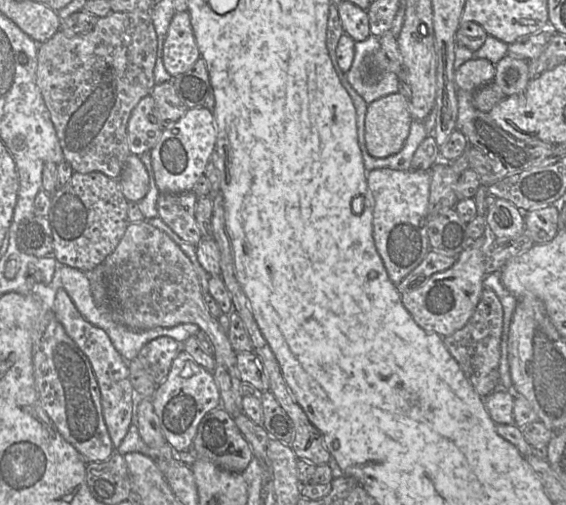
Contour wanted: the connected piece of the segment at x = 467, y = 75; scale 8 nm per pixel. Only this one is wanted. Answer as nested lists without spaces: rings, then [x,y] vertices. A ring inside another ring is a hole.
[[[472,58],[455,70],[457,89],[474,92],[480,87],[492,83],[495,65],[486,59]]]

